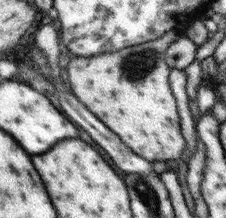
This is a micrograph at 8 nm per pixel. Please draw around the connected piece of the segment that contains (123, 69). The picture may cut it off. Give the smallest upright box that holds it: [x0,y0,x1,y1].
[66,28,185,162]

